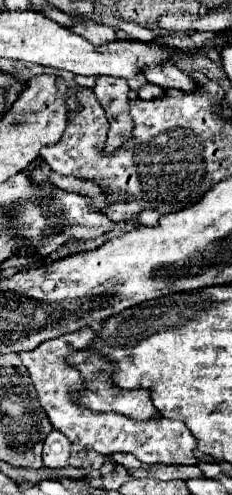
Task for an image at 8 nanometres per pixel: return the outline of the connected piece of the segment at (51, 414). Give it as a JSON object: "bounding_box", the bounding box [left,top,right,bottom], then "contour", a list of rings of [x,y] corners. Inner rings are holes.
{"bounding_box":[20,328,198,464],"contour":[[[82,328],[72,334],[64,334],[52,340],[42,342],[38,348],[30,352],[20,352],[22,364],[28,368],[32,382],[36,386],[40,404],[44,406],[52,426],[56,430],[62,430],[72,444],[96,450],[98,454],[112,454],[112,452],[130,452],[144,464],[198,464],[196,448],[198,440],[192,436],[188,426],[180,420],[168,420],[162,416],[136,422],[128,416],[120,416],[114,412],[92,412],[86,406],[80,406],[72,400],[72,394],[84,392],[84,380],[80,372],[66,362],[66,356],[88,350],[92,342],[96,340],[98,330],[96,328]]]}

